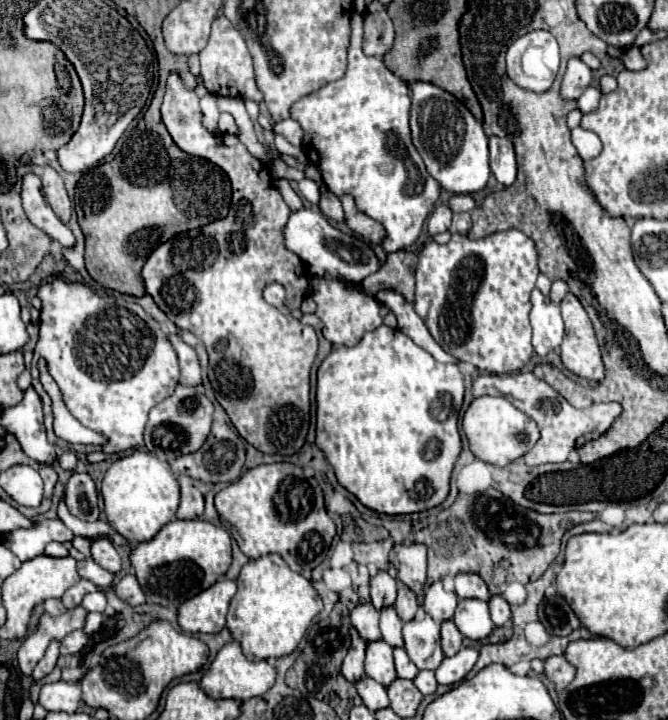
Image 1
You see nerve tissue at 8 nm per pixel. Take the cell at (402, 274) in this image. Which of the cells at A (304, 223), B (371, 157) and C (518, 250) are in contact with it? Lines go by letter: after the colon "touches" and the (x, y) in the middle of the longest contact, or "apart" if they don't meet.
A: touches (370, 274)
B: touches (399, 250)
C: touches (414, 277)

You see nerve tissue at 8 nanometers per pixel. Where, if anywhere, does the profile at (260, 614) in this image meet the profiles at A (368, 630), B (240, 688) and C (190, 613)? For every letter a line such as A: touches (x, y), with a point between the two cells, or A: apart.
A: apart
B: touches (246, 656)
C: touches (229, 602)

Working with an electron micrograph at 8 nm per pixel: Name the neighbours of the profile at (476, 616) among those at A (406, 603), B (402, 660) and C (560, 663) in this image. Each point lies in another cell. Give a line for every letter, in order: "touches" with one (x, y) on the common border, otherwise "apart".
A: apart
B: apart
C: apart

